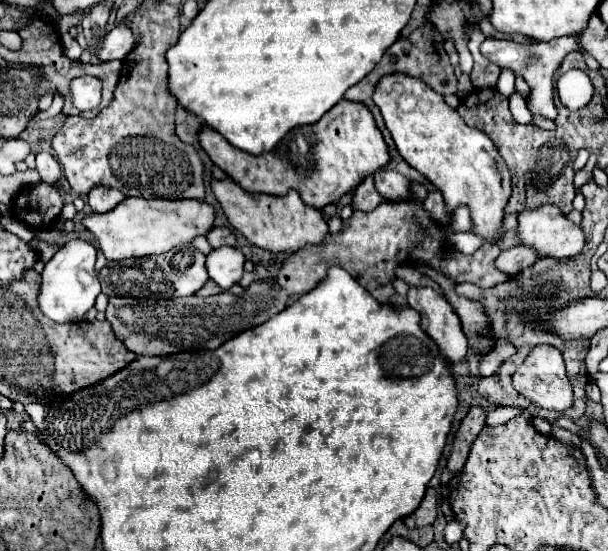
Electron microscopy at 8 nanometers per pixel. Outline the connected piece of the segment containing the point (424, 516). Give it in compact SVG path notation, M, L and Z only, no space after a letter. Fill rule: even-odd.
M429 486L419 508L413 514L405 516L403 522L407 524L407 528L421 528L421 526L433 524L435 516L437 516L437 490L433 486Z

